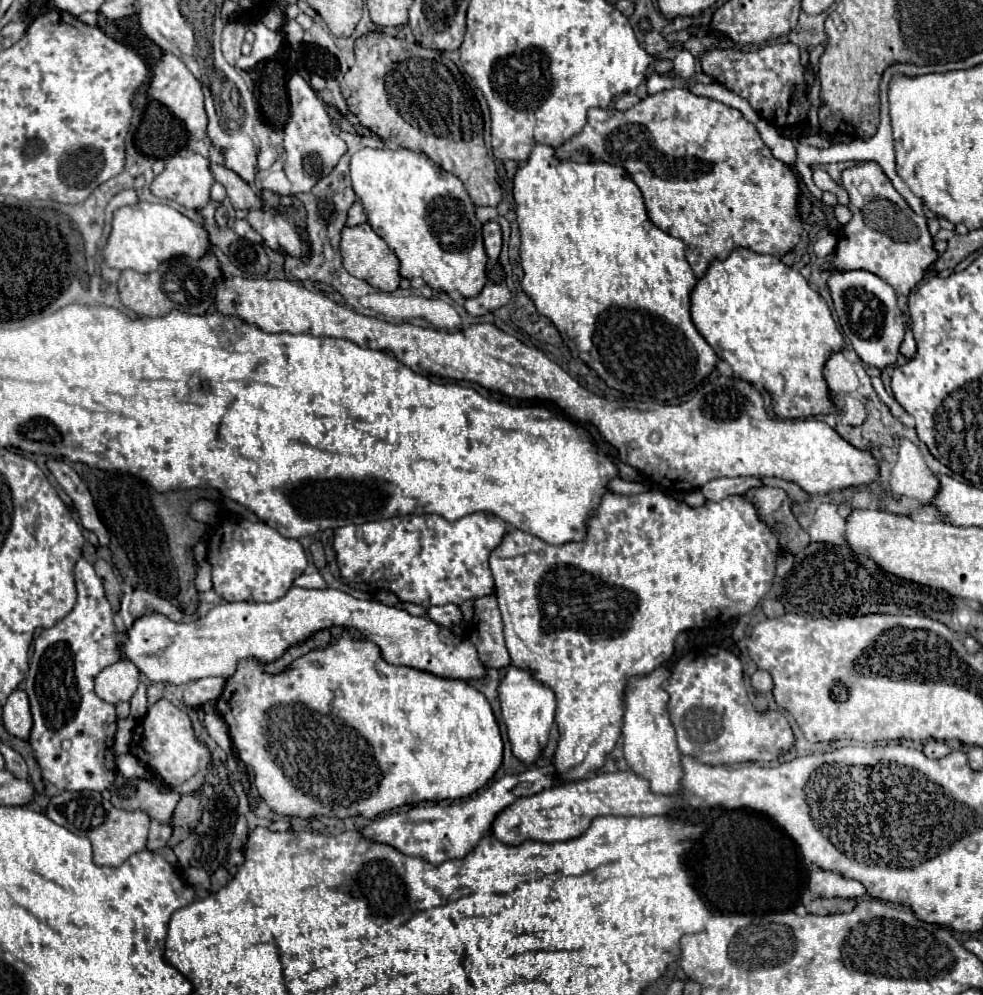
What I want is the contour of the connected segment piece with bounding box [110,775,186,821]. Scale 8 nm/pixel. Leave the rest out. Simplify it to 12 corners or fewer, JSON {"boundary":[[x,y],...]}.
{"boundary":[[116,775],[114,807],[170,821],[186,795],[162,793],[146,779]]}

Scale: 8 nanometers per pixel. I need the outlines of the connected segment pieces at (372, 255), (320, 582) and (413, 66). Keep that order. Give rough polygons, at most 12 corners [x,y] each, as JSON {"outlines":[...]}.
{"outlines":[[[368,223],[342,229],[350,275],[384,293],[400,283],[398,259]],[[319,572],[302,574],[293,586],[324,589],[327,583]],[[372,31],[342,95],[360,125],[498,205],[464,75]]]}

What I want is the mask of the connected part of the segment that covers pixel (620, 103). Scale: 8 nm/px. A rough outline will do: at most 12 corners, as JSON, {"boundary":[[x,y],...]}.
{"boundary":[[624,93],[616,99],[616,109],[626,111],[640,99],[634,93]]}

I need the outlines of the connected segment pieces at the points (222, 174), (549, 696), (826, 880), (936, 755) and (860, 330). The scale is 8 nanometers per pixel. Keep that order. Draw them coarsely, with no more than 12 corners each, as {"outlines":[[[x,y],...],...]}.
{"outlines":[[[212,163],[234,209],[264,209],[254,189],[232,169]],[[508,665],[498,685],[514,755],[534,763],[556,699],[530,669]],[[810,869],[808,889],[820,897],[864,897],[858,881]],[[928,741],[924,753],[932,759],[946,757],[950,747],[944,741]],[[864,269],[828,289],[860,361],[894,365],[904,321],[894,289]]]}

